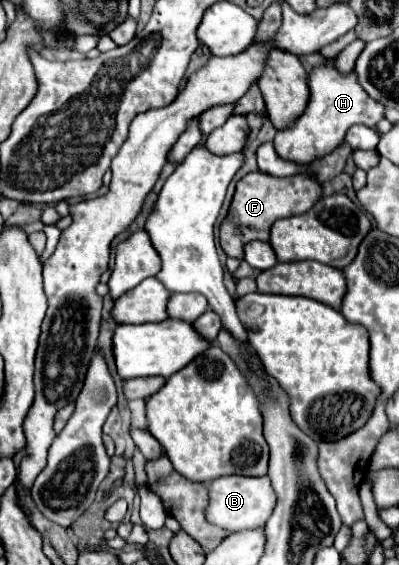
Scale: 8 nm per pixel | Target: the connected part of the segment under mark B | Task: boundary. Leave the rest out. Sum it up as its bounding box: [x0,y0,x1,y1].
[208,475,276,531]

